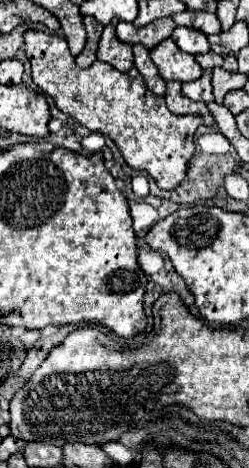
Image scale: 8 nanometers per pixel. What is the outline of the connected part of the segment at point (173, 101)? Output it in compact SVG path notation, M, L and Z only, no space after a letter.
M179 81L167 83L165 101L167 101L167 107L169 107L171 113L177 113L177 115L199 115L207 127L215 125L215 119L213 119L211 111L207 109L207 105L203 105L199 101L191 101L191 99L181 95L181 83Z

